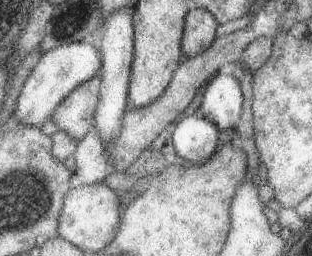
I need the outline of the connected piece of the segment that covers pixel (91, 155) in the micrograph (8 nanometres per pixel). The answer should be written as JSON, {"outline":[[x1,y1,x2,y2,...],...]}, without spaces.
{"outline":[[92,124,90,130,80,138,76,150,72,152,74,174,68,180,70,190,104,182,104,178,110,172,108,172,108,162,104,158,102,148,104,148,104,142,96,130,96,124]]}

